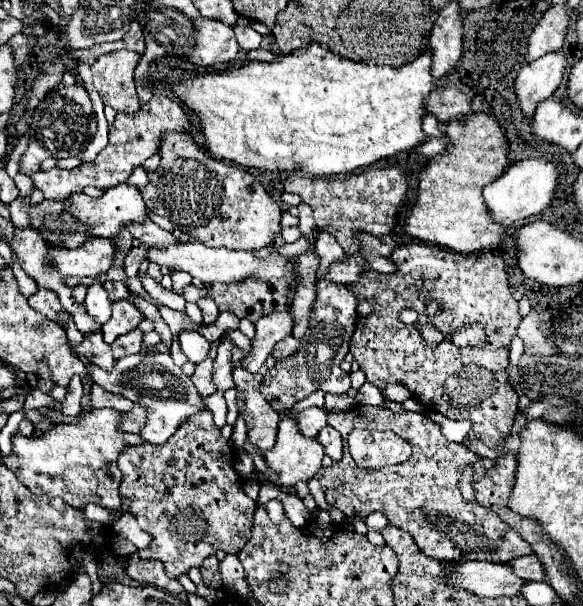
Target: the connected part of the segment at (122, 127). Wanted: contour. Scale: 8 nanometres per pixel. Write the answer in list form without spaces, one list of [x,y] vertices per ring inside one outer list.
[[[154,94],[152,100],[144,102],[136,114],[128,114],[128,112],[118,112],[116,120],[112,124],[110,130],[110,140],[108,146],[98,154],[98,158],[90,164],[82,164],[74,170],[58,170],[52,168],[48,172],[36,172],[32,174],[34,186],[40,188],[44,192],[44,196],[50,200],[66,200],[70,194],[74,192],[82,192],[86,186],[94,186],[94,188],[112,188],[118,186],[122,182],[128,182],[128,178],[132,176],[134,168],[140,168],[144,164],[144,160],[148,160],[150,156],[158,154],[160,150],[160,138],[168,132],[178,132],[178,134],[190,134],[192,124],[190,124],[190,116],[182,110],[182,106],[164,96],[164,94]]]

